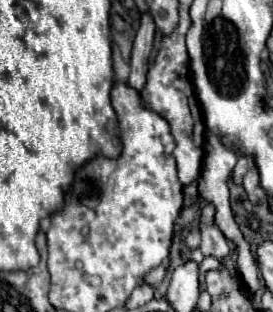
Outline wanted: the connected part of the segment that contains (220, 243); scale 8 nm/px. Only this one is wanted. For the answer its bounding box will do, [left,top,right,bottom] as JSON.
[201,204,229,260]

